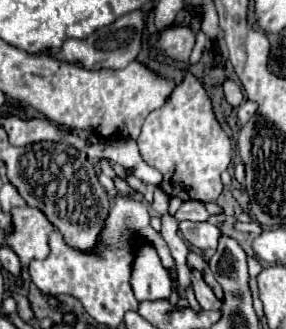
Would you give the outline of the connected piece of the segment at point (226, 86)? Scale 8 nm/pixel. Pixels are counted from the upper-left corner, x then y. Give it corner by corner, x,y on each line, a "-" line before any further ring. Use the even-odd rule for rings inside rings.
225,80
223,82
223,92
225,92
225,98
227,98
227,102
231,104
231,106
239,106
241,102
243,102
243,92
241,92
241,88
233,82
233,80

